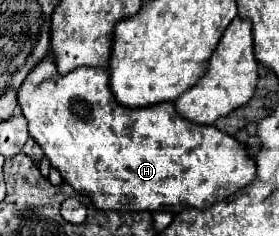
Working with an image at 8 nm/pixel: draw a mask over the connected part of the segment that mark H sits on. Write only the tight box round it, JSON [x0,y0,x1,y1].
[17,56,255,212]

